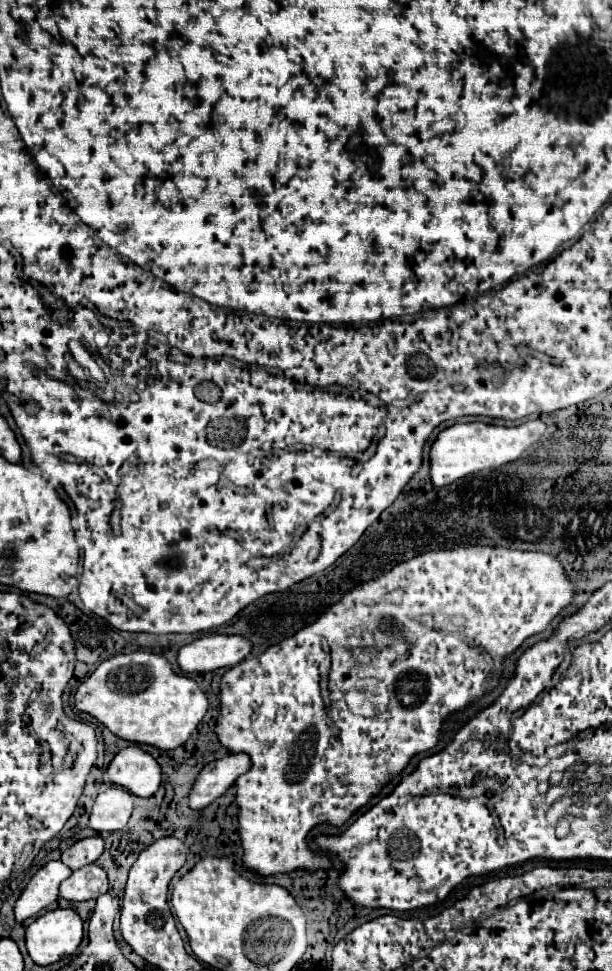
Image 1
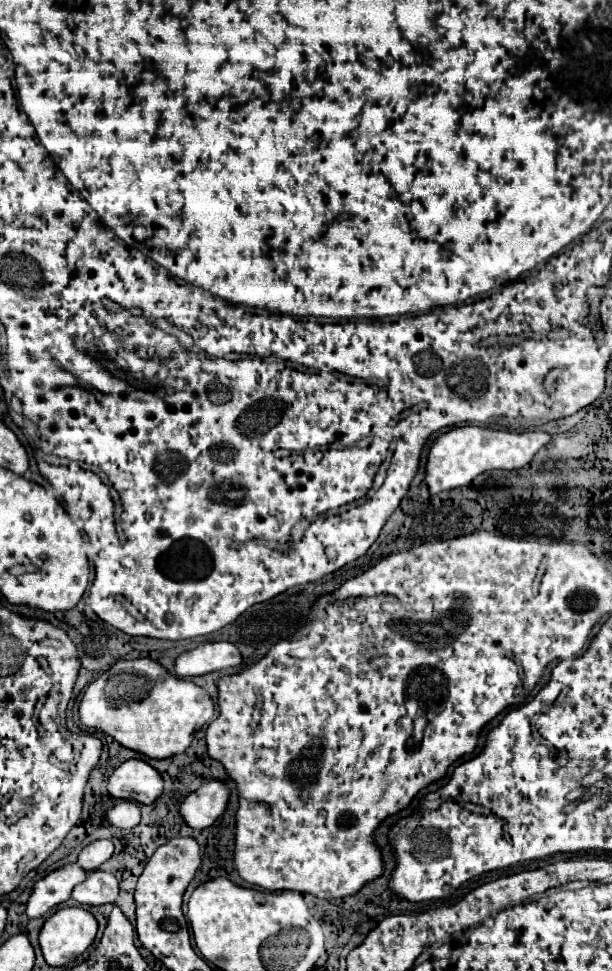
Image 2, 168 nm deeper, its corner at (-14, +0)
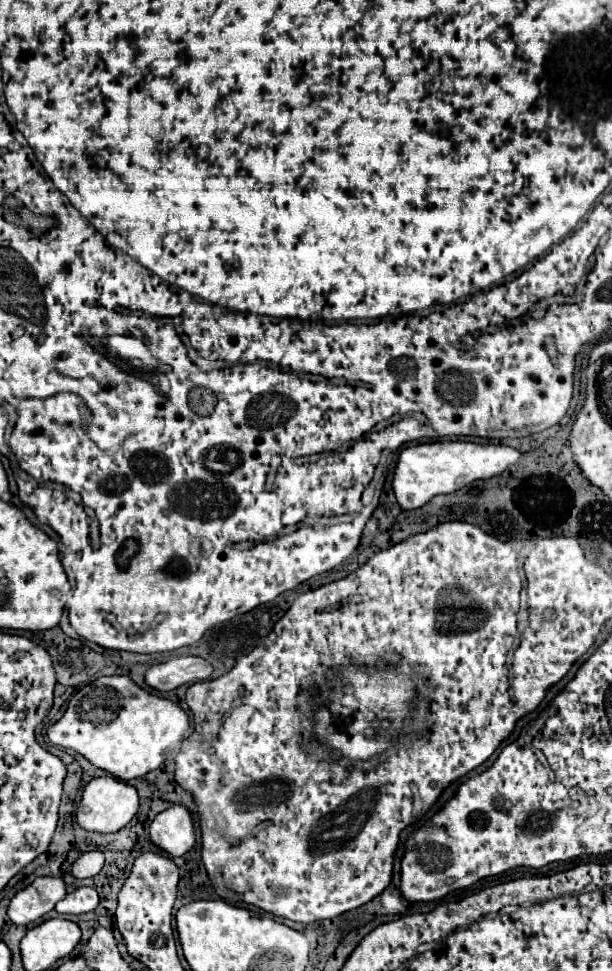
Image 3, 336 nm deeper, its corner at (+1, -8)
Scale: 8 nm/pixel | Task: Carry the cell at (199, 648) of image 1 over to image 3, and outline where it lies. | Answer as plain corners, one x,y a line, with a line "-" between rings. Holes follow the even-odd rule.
197,656
171,658
169,662
151,666
145,672
145,684
159,692
169,692
183,684
207,680
211,676
211,672
213,672
211,664
203,658
197,658

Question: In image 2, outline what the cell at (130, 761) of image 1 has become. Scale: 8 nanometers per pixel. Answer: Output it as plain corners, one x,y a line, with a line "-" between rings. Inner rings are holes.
130,758
120,764
110,780
108,794
122,800
152,804
164,792
164,778
142,758

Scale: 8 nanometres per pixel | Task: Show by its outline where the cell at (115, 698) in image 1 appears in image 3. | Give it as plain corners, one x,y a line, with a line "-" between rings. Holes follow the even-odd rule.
107,676
81,688
69,700
63,718
47,728
47,738
51,744
75,750
93,766
127,782
157,770
179,748
187,728
189,718
179,704
145,692
127,676

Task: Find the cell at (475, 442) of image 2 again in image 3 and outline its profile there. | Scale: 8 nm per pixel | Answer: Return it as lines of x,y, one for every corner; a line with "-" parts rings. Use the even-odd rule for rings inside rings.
431,442
415,444
401,450
393,472
393,492
403,510
415,510
427,504
437,494
451,494
475,480
487,480
503,474
521,458
521,452
503,444
473,444
473,442

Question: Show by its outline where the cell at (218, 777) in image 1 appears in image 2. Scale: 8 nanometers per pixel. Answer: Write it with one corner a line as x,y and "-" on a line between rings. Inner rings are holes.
208,780
180,806
180,814
192,828
208,828
226,810
230,786
224,780

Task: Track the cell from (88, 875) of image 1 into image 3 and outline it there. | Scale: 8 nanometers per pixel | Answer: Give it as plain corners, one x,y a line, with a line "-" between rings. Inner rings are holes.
77,888
69,892
61,902
57,902
55,910
59,914
85,914
95,910
99,904
99,896
95,888

